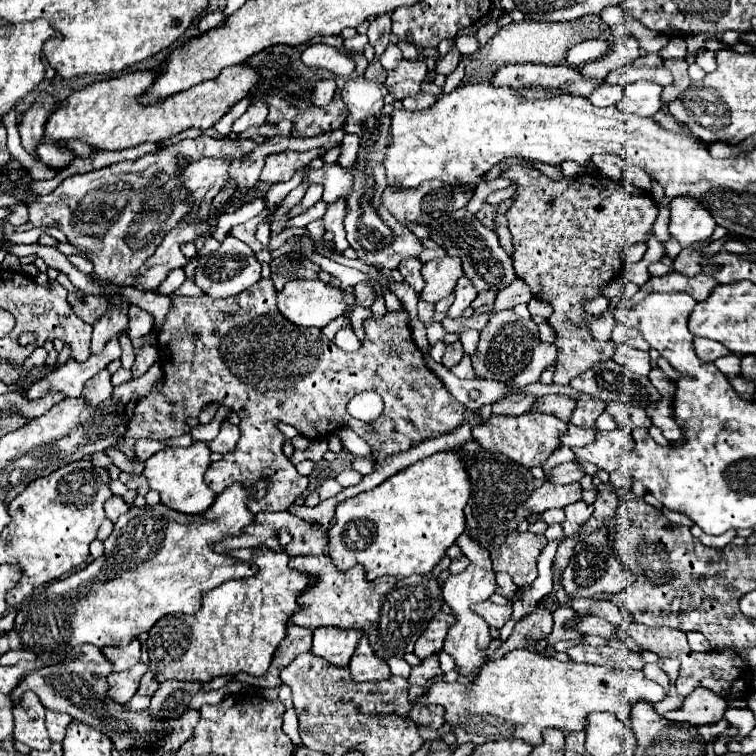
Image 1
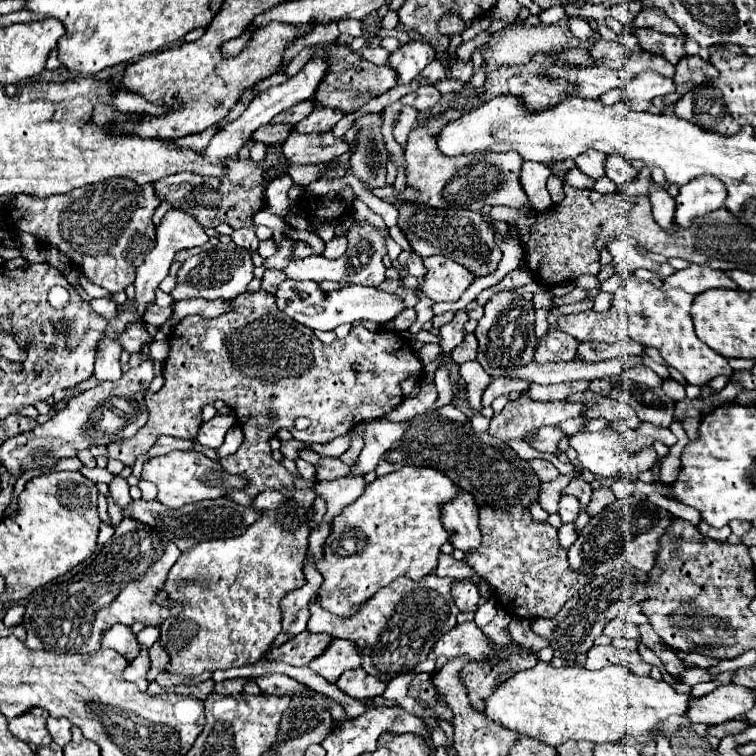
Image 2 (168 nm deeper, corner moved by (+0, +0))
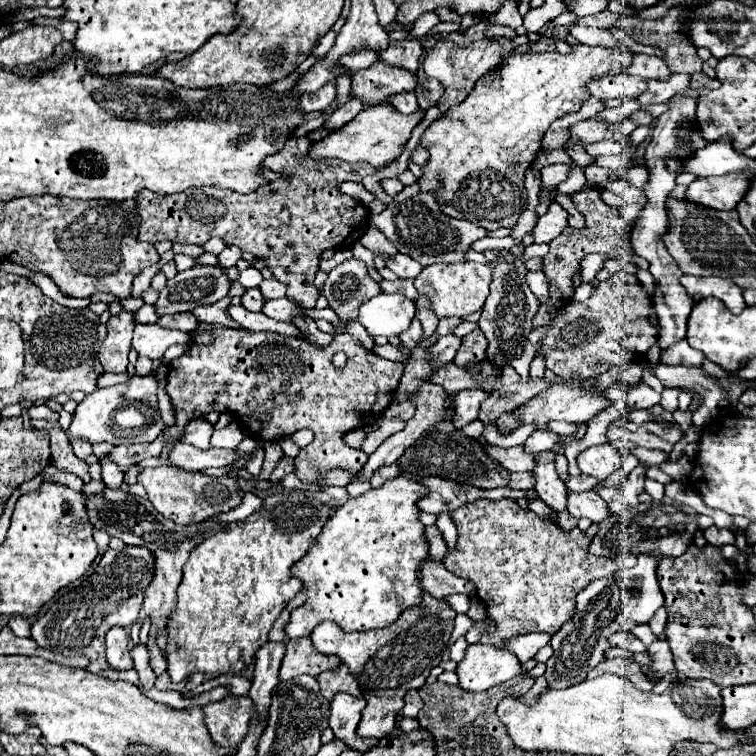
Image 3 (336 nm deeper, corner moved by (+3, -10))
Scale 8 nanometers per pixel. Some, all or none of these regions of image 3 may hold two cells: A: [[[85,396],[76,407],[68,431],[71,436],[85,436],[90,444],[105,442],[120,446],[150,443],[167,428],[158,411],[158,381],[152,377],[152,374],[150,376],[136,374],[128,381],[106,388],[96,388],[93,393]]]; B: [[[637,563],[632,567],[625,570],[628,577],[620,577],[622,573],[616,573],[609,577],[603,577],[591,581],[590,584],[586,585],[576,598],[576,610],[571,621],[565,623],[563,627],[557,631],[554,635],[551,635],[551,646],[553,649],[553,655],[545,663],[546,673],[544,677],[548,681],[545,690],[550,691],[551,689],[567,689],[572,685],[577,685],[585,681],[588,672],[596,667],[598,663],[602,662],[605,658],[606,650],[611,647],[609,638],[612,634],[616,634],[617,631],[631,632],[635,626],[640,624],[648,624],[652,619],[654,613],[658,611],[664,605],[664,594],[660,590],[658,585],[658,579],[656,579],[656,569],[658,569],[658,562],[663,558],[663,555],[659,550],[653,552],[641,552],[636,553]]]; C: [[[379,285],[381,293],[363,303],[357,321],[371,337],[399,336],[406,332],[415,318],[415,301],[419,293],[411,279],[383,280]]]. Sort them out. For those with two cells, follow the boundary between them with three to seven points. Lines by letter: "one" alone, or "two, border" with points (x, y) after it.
A: one
B: one
C: two, border (381, 292), (400, 292), (414, 302)

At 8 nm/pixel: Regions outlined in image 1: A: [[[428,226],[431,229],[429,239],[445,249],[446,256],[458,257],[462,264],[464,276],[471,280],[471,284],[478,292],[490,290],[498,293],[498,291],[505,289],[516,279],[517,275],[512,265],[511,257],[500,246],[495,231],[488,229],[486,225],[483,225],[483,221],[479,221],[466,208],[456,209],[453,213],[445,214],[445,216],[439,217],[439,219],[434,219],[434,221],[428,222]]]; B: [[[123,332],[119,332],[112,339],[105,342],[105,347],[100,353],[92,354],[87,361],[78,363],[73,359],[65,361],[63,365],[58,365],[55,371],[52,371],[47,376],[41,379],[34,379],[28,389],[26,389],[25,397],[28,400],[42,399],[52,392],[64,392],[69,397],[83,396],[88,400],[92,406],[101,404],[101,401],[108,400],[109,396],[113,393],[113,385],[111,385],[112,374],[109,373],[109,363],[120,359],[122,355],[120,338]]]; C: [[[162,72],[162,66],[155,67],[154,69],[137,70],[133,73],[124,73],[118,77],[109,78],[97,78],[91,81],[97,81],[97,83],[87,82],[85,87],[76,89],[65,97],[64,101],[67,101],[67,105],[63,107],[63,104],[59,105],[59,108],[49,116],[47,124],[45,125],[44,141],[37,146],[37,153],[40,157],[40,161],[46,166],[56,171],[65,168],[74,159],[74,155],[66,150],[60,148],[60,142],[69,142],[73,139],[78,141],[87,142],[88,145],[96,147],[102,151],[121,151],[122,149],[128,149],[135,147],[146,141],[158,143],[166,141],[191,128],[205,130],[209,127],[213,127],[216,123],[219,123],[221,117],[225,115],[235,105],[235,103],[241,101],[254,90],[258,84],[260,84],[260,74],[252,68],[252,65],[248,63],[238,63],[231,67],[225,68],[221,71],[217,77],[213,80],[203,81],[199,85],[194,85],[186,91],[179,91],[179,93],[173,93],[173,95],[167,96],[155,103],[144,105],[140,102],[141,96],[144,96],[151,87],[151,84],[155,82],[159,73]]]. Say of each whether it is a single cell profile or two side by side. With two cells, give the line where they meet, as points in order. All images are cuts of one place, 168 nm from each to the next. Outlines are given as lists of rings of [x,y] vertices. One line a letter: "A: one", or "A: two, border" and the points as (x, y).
A: one
B: two, border (105, 368), (96, 372), (85, 383), (81, 391), (82, 395)
C: one

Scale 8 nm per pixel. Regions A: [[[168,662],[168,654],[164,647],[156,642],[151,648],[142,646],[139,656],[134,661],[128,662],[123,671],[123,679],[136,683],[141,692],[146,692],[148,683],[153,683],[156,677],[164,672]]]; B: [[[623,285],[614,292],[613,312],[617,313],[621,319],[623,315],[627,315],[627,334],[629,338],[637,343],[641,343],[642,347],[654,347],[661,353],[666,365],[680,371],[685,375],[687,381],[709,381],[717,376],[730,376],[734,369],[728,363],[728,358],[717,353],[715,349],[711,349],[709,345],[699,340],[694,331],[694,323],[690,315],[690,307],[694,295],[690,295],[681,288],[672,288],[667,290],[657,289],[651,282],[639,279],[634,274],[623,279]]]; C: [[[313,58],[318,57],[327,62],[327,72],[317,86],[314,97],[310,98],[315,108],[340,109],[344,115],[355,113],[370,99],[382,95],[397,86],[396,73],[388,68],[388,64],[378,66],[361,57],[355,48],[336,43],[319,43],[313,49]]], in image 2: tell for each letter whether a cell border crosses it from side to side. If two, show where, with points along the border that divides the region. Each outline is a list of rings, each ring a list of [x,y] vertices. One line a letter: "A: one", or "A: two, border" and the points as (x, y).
A: two, border (148, 649), (149, 668), (145, 675), (145, 679), (148, 682)
B: one
C: one

